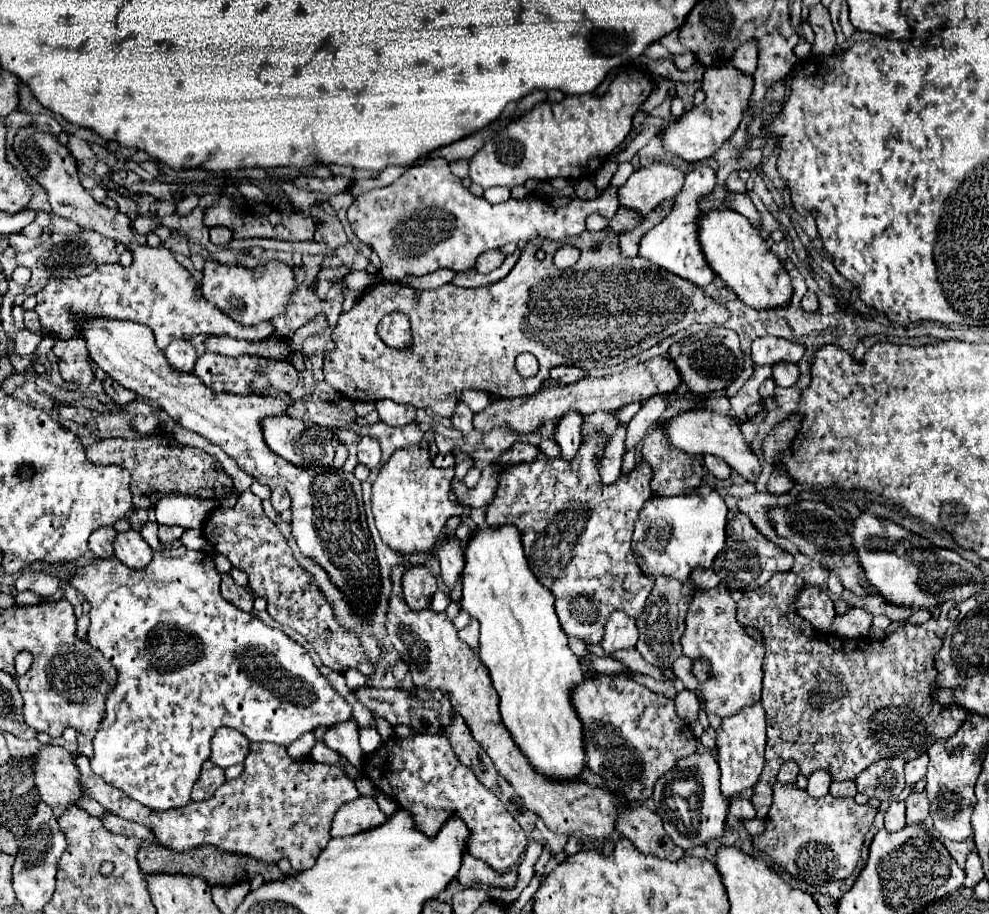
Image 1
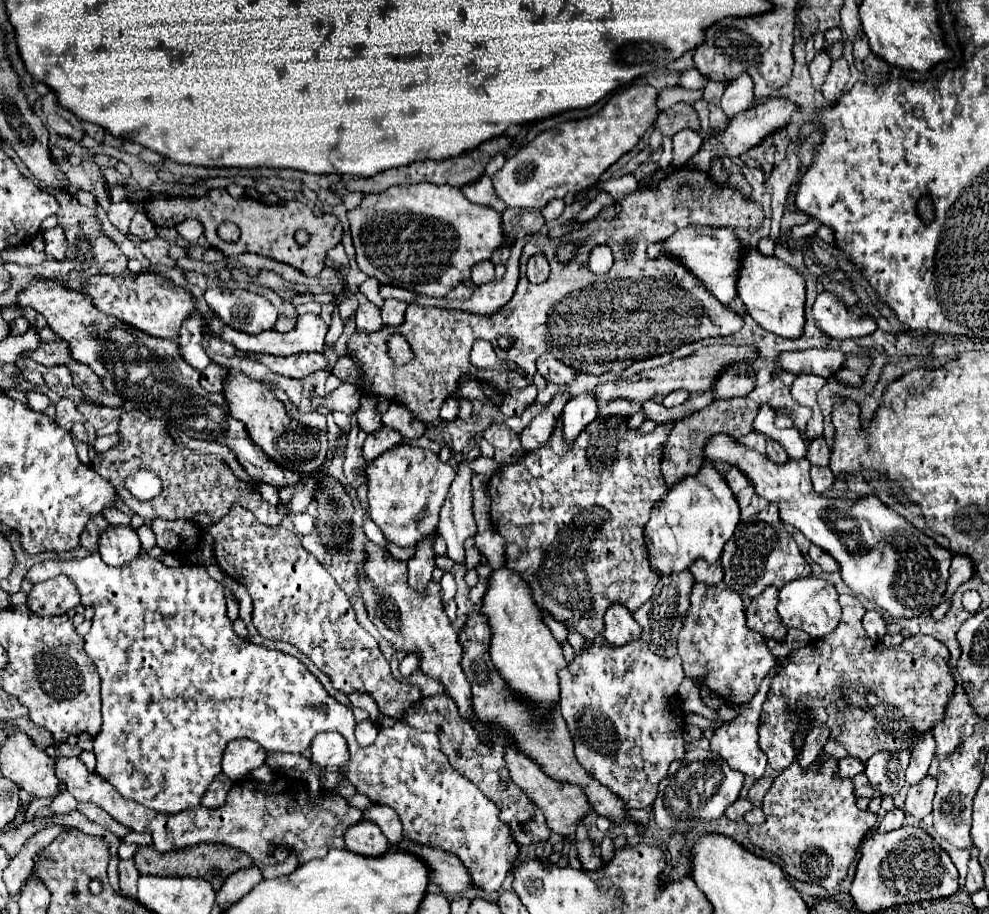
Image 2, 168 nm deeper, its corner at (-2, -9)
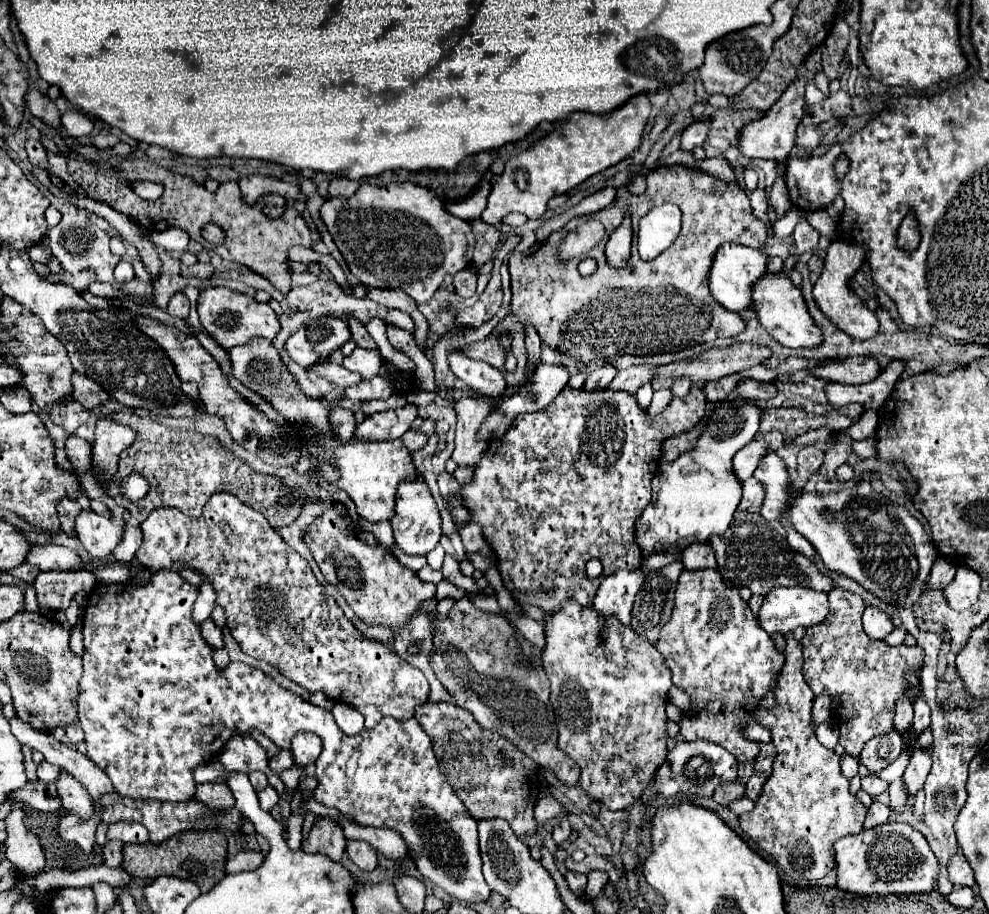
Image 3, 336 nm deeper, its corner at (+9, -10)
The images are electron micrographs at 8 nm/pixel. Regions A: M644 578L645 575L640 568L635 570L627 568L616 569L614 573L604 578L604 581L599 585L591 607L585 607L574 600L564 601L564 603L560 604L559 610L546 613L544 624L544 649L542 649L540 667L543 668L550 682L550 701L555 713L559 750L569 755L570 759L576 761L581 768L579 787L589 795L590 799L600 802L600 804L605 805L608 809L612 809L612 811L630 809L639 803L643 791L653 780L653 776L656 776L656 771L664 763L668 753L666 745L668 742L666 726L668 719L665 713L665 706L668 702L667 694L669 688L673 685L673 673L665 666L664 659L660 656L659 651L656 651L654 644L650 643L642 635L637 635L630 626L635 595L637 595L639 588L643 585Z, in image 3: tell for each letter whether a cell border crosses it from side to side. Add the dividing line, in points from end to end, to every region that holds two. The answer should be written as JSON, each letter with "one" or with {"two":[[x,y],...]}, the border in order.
{"A":{"two":[[592,605],[600,614],[604,616],[613,615],[629,626]]}}

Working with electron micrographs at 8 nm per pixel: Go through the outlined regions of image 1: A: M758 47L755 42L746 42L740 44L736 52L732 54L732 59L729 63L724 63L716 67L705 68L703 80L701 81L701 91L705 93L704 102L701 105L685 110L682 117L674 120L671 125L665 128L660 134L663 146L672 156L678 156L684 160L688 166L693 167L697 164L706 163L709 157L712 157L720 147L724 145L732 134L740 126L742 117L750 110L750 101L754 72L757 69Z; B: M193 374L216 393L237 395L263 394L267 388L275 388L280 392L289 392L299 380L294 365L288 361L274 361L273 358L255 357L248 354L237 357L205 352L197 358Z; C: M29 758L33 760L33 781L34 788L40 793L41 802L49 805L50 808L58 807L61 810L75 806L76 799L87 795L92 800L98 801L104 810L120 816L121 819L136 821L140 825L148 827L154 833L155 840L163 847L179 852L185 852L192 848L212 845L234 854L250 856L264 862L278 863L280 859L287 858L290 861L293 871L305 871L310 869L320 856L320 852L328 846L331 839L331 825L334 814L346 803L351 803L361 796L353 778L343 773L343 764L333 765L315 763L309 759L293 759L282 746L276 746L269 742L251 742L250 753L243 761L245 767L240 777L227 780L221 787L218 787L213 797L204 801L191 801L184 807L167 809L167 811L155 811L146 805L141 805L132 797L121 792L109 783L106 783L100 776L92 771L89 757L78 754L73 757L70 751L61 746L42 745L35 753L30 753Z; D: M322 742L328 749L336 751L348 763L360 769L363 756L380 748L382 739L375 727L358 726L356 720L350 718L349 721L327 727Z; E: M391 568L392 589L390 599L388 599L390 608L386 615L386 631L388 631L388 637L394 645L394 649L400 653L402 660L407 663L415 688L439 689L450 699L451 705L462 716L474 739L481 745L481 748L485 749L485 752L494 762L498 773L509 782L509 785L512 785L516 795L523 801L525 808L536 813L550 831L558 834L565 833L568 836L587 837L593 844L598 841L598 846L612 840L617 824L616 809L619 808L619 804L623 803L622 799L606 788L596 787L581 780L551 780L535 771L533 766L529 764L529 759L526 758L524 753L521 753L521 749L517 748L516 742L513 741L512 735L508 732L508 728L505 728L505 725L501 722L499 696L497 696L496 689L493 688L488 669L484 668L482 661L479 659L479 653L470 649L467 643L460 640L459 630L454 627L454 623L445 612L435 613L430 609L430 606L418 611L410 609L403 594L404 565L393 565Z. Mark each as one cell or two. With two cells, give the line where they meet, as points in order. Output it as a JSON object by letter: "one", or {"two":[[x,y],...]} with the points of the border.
{"A":{"two":[[730,62],[742,72],[751,76]]},"B":"one","C":{"two":[[75,757],[74,764],[79,773],[78,781],[85,794]]},"D":{"two":[[359,726],[359,747],[365,753]]},"E":"one"}

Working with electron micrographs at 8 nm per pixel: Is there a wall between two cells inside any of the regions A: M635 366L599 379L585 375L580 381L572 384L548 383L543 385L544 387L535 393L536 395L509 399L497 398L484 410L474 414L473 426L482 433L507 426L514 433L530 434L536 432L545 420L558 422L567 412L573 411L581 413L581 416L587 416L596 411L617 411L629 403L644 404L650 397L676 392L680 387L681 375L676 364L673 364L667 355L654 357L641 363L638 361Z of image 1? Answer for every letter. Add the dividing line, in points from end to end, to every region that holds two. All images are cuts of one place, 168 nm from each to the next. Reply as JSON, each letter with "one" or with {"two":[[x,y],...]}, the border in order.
{"A":"one"}

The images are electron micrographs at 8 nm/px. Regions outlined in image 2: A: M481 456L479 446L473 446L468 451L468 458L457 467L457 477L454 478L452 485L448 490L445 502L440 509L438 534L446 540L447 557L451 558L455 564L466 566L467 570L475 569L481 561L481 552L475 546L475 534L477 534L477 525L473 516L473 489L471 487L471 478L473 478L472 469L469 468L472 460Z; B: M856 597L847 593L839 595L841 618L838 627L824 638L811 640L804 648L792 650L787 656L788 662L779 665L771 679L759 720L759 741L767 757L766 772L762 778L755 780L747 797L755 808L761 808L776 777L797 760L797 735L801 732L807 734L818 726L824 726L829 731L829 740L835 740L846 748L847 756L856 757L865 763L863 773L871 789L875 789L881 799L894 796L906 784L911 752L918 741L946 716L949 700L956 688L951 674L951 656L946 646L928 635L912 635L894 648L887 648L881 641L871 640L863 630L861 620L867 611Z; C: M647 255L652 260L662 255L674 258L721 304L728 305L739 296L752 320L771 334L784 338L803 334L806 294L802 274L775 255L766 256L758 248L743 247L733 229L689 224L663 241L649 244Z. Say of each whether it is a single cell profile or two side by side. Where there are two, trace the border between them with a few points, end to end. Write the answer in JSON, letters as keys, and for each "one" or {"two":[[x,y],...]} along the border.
{"A":{"two":[[474,535],[470,535],[463,542],[464,563],[466,565]]},"B":{"two":[[910,753],[906,749],[882,750],[872,754],[864,762]]},"C":{"two":[[742,246],[738,259],[737,295]]}}

